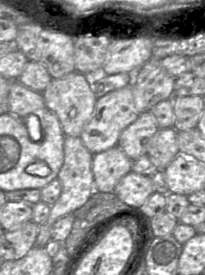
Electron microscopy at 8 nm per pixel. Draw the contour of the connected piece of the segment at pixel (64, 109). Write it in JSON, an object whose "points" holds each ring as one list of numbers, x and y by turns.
{"points":[[72,72,52,79,42,96,45,107,57,116,64,135,79,137,97,101,92,77]]}

